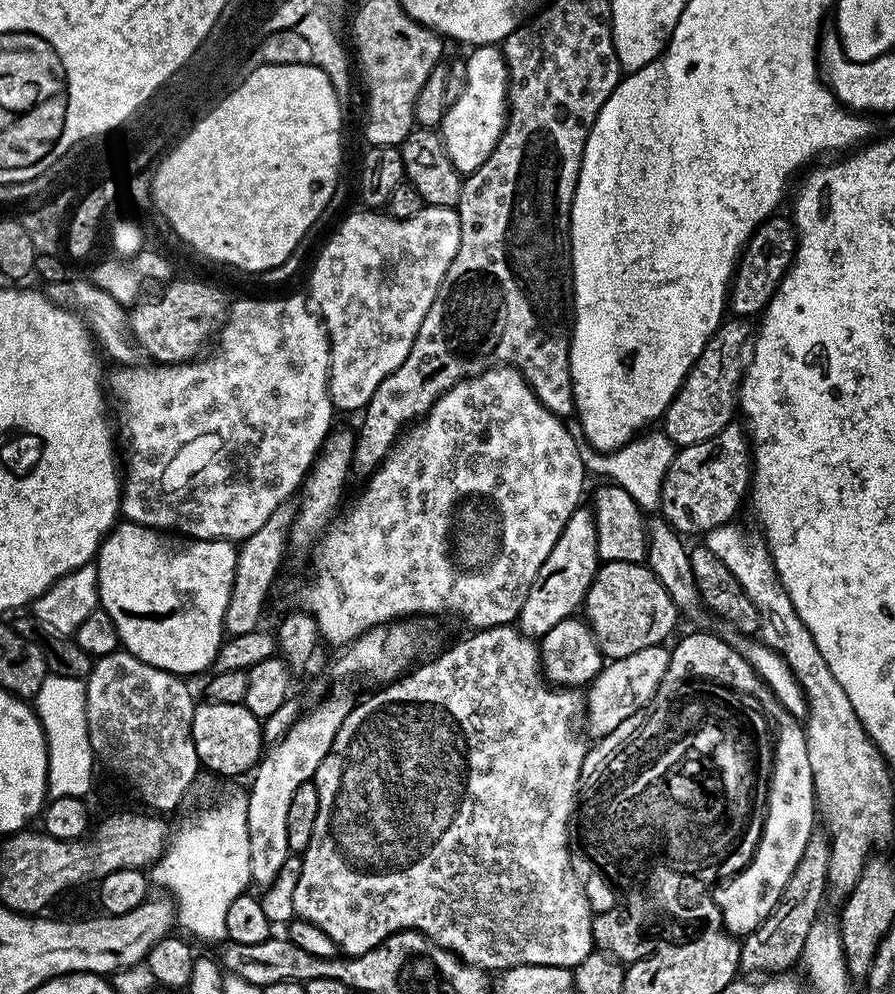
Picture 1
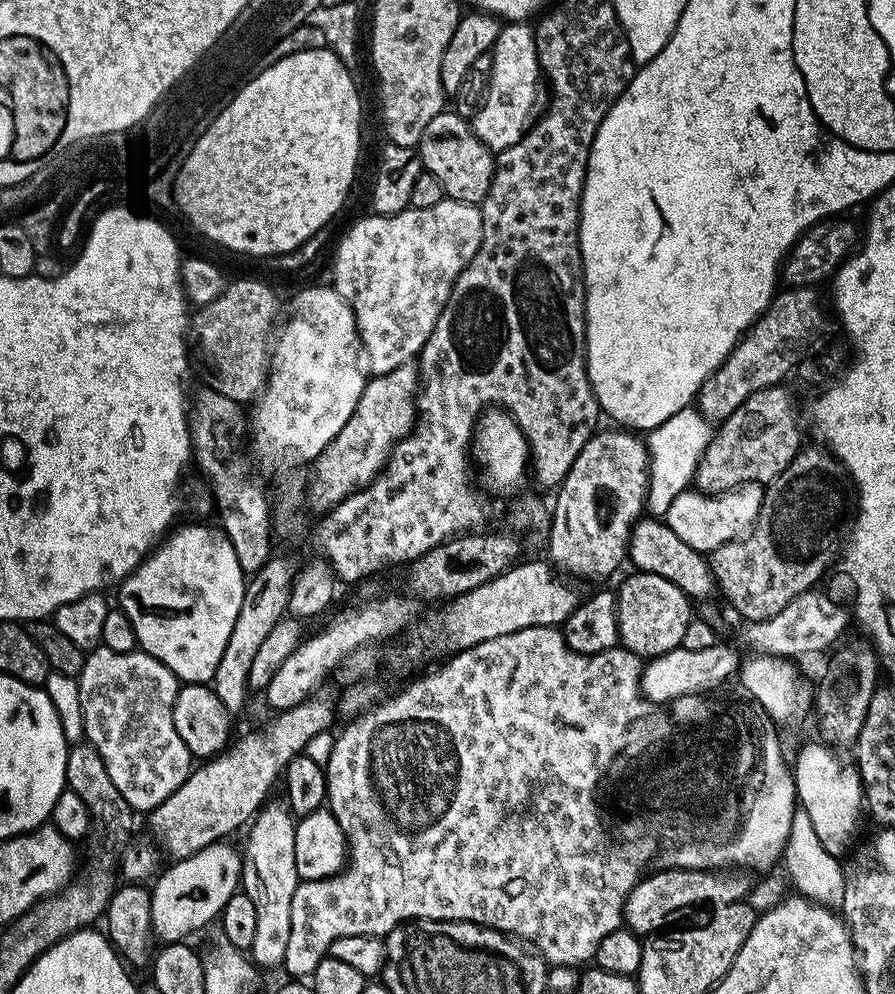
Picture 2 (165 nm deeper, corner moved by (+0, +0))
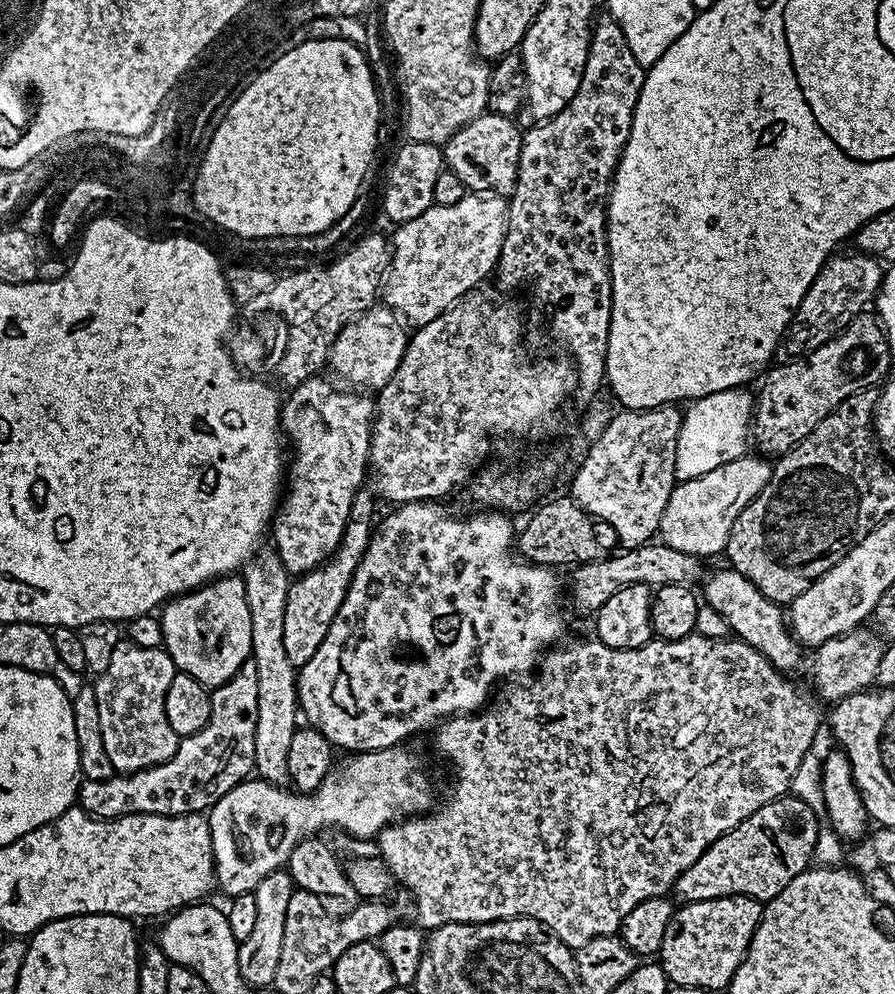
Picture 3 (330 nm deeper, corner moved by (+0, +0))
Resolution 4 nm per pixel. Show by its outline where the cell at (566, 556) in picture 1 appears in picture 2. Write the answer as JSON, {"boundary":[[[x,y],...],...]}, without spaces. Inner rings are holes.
{"boundary":[[[616,430],[620,432],[603,432],[597,431],[586,442],[586,446],[578,454],[578,458],[574,458],[574,466],[570,466],[570,470],[566,474],[564,483],[560,485],[556,496],[556,512],[551,513],[550,525],[552,524],[552,533],[548,536],[548,552],[551,563],[555,565],[561,573],[567,574],[569,577],[577,578],[581,576],[584,580],[604,580],[607,576],[612,576],[620,568],[620,563],[625,563],[628,556],[628,541],[632,538],[632,528],[635,527],[636,521],[645,515],[646,505],[648,503],[648,445],[643,439],[640,440],[635,431],[632,430]]]}

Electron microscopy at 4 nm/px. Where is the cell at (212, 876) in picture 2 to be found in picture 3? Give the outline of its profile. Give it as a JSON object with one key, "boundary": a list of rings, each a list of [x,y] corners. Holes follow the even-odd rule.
{"boundary":[[[397,746],[394,748],[380,748],[377,752],[357,752],[347,757],[349,760],[344,760],[337,763],[330,771],[326,774],[326,778],[322,782],[322,786],[318,786],[314,791],[301,794],[295,790],[287,790],[285,787],[277,786],[274,784],[267,784],[266,781],[259,778],[249,778],[241,780],[240,783],[236,784],[232,789],[227,792],[222,799],[216,804],[213,804],[210,811],[207,813],[206,819],[208,822],[208,829],[212,835],[212,863],[214,865],[214,880],[225,892],[228,898],[234,896],[240,896],[243,892],[255,892],[258,882],[262,882],[262,878],[266,878],[266,874],[271,872],[281,871],[287,865],[290,854],[294,850],[294,846],[299,844],[305,837],[312,838],[323,828],[336,828],[340,827],[342,831],[349,832],[352,836],[372,836],[372,838],[379,837],[380,831],[383,828],[388,827],[389,824],[393,823],[397,819],[396,816],[400,811],[408,812],[404,814],[420,814],[425,811],[424,808],[427,806],[429,798],[428,780],[424,777],[424,772],[420,769],[420,764],[411,756],[410,753],[404,749],[404,746]]]}

